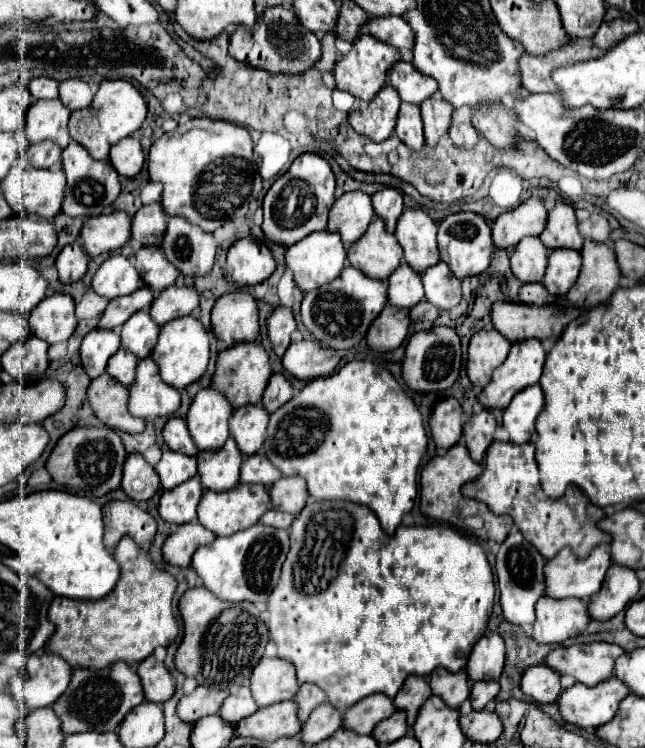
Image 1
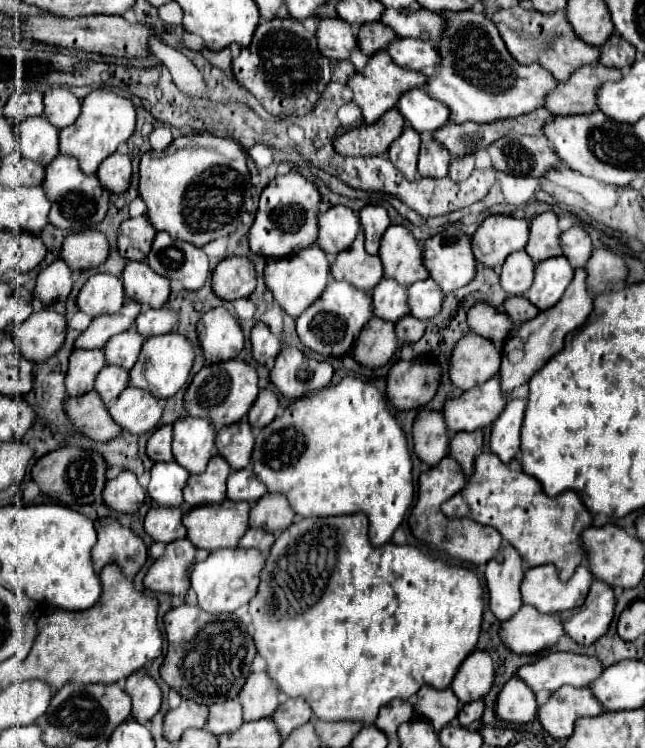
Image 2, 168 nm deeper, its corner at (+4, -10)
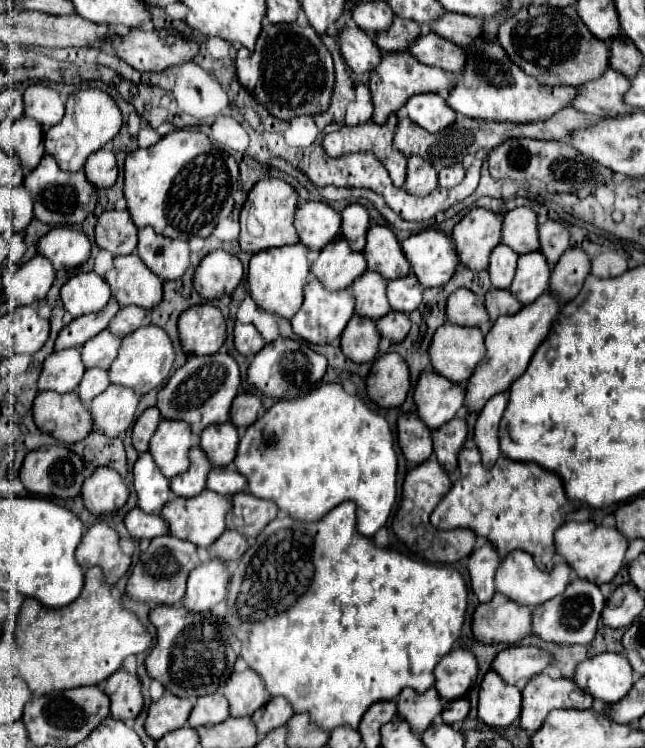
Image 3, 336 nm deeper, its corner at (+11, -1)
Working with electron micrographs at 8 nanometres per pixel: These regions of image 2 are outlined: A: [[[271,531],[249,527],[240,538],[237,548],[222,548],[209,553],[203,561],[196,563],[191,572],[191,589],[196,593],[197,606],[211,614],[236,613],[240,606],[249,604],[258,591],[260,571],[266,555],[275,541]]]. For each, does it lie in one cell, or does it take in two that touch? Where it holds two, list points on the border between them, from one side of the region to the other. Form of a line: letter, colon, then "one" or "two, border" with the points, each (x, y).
A: two, border (238, 547), (258, 549), (265, 555)

